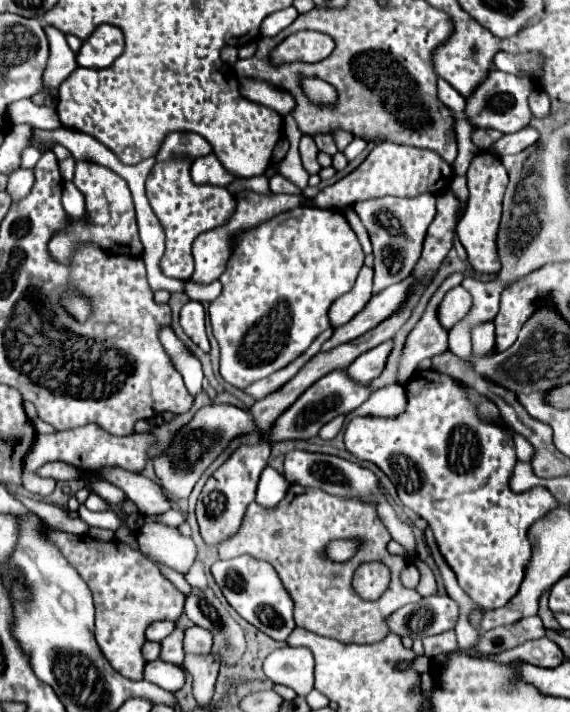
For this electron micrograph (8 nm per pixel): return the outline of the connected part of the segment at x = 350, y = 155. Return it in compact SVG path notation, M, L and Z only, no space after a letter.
M354 138L354 140L350 142L350 146L344 150L344 154L346 154L348 160L354 160L364 148L366 148L366 142L364 142L362 138Z

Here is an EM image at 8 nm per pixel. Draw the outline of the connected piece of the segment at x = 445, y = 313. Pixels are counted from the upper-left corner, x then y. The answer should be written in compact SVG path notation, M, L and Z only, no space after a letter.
M462 286L452 288L452 290L444 296L444 300L442 300L440 308L438 308L440 324L442 324L446 330L450 330L458 320L462 320L462 318L466 316L466 312L470 310L470 306L472 306L470 294L468 294Z

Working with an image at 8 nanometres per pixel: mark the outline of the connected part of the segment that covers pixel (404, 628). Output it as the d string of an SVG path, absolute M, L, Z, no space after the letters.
M428 596L416 604L408 604L390 616L390 632L398 636L424 638L442 634L446 630L454 630L458 622L460 610L458 604L450 596Z

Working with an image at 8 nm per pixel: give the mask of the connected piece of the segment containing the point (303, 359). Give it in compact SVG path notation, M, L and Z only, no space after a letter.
M328 328L322 336L318 336L316 338L316 342L302 354L302 356L298 356L292 364L288 364L286 368L282 368L280 372L274 372L274 374L270 374L268 378L262 378L262 380L258 380L258 382L254 382L254 384L250 384L244 392L248 394L248 396L252 396L254 400L262 400L262 398L266 398L268 394L272 394L272 392L276 392L278 388L282 388L288 380L292 380L296 374L298 374L298 370L312 358L312 356L316 356L318 352L320 352L320 346L332 336L332 332L334 332L334 328Z

